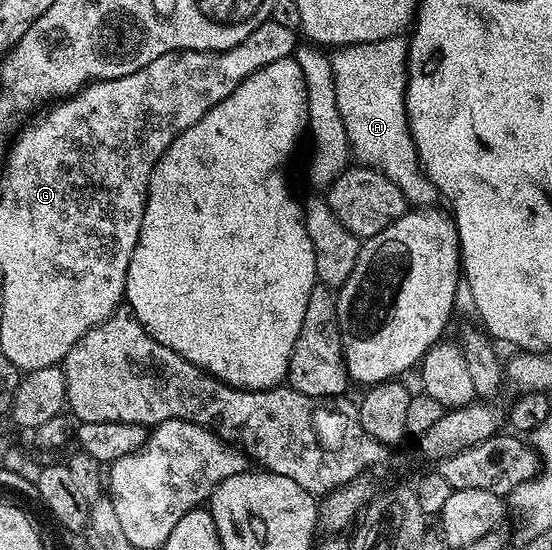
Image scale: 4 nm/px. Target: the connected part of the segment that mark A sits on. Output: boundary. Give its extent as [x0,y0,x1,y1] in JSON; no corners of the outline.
[330,38,438,209]

